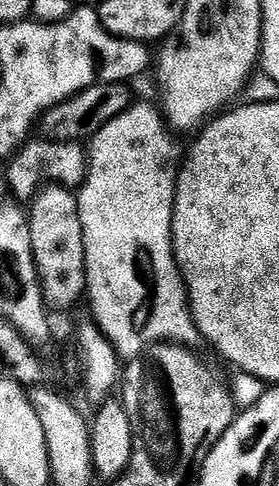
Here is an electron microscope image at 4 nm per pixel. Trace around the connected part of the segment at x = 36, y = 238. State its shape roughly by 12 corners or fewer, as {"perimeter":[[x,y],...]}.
{"perimeter":[[50,184],[28,213],[45,306],[86,295],[76,195]]}

